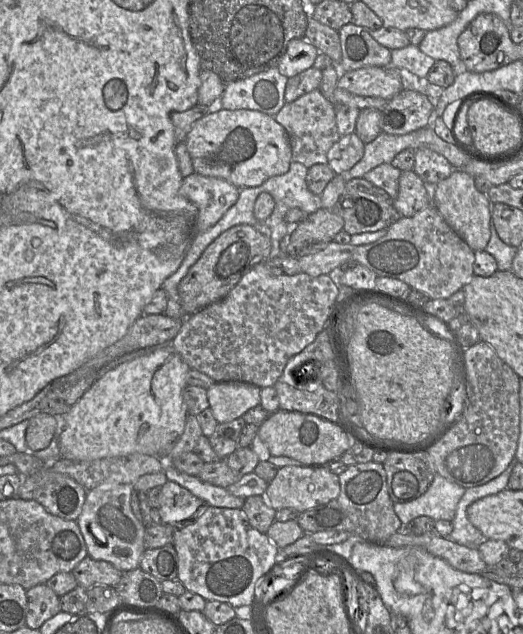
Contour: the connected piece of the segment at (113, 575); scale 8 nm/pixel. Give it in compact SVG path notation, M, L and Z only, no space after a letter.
M89 556L81 560L71 571L77 584L85 589L94 585L109 585L115 587L122 577L122 572L112 564L95 560Z

